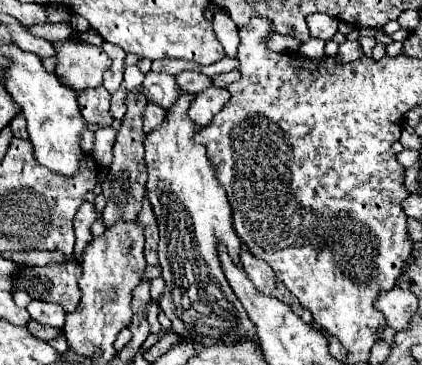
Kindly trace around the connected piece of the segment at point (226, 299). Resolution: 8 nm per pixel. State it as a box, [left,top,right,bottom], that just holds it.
[145,89,255,345]

